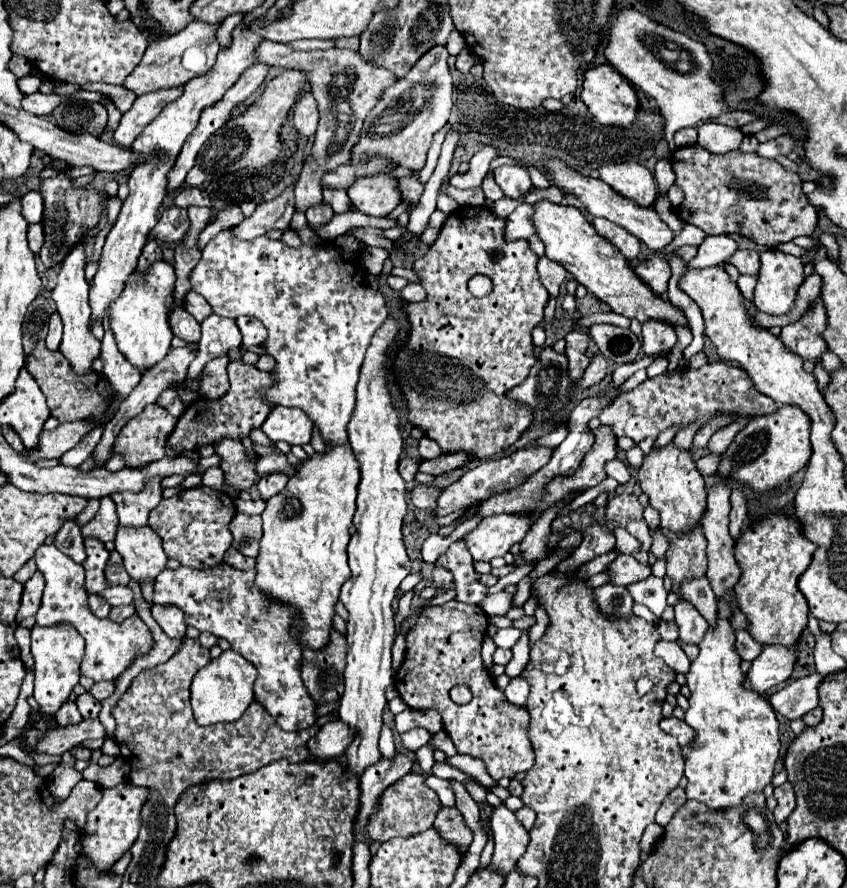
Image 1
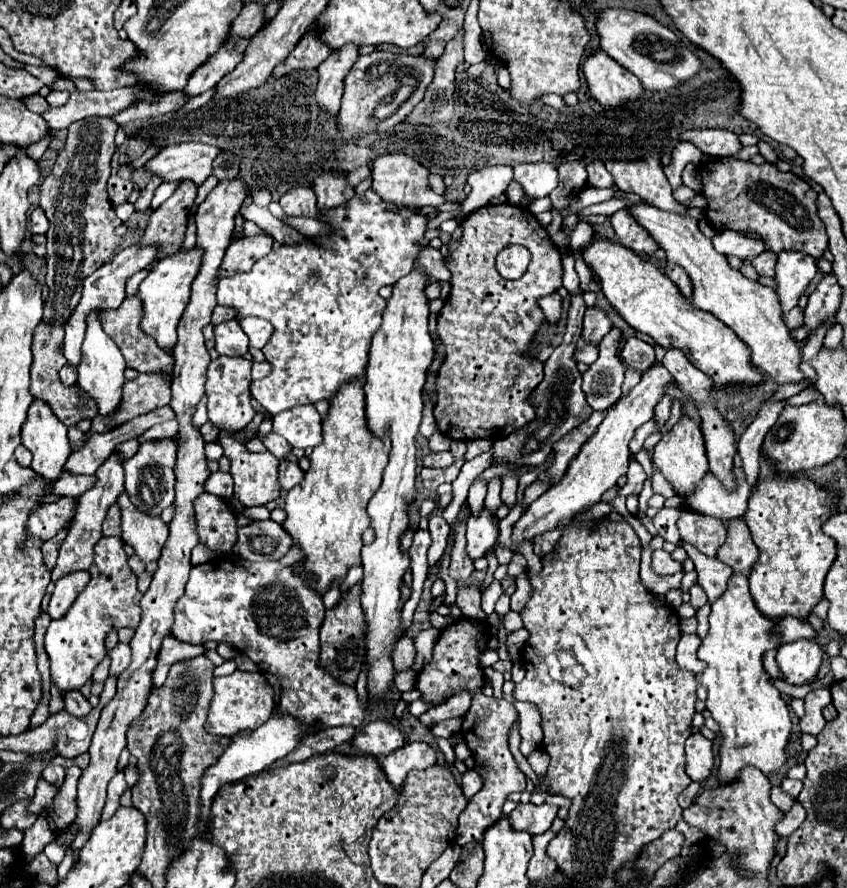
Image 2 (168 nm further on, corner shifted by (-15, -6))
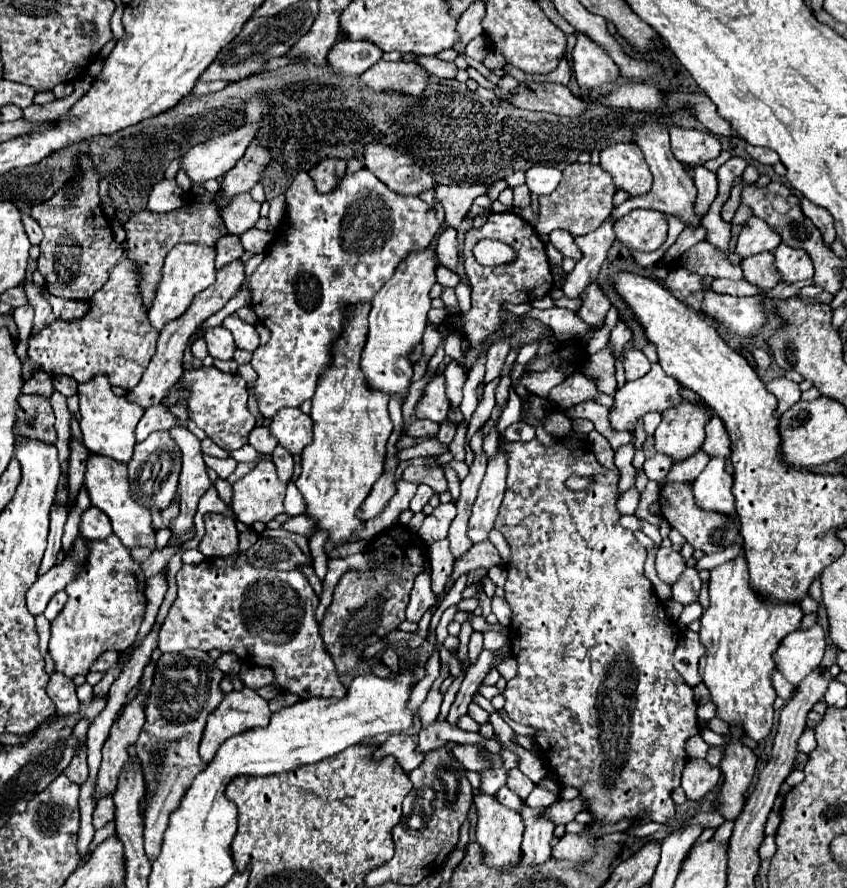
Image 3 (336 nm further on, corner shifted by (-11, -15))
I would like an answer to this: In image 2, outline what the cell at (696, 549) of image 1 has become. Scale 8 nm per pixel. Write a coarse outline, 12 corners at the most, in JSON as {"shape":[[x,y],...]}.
{"shape":[[691,510],[677,520],[681,540],[709,558],[725,542],[723,522]]}

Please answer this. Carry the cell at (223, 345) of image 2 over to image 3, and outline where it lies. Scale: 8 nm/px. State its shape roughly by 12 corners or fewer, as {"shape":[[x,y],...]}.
{"shape":[[209,327],[203,339],[213,359],[231,359],[237,349],[225,327]]}

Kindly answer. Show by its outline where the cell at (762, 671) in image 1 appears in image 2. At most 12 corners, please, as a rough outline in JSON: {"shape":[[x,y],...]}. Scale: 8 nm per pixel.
{"shape":[[815,640],[777,648],[789,684],[815,678],[823,650]]}

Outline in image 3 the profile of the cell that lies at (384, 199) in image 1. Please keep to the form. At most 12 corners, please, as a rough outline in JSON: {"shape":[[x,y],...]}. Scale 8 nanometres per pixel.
{"shape":[[367,143],[363,157],[395,193],[419,195],[433,177],[399,149]]}

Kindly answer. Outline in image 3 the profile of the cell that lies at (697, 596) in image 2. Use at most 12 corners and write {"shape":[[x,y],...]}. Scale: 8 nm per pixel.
{"shape":[[687,567],[671,585],[673,599],[687,605],[697,601],[701,579]]}

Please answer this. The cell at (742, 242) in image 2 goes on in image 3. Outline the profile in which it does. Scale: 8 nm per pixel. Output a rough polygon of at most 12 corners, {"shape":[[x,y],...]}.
{"shape":[[751,217],[739,233],[735,253],[749,257],[781,243],[763,219]]}

